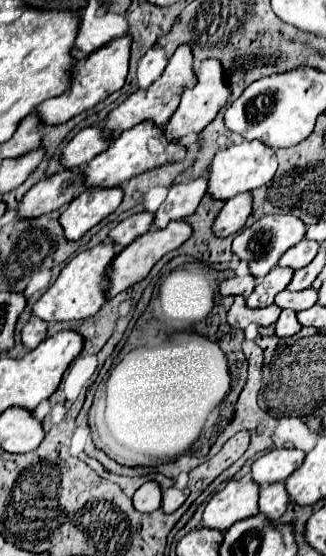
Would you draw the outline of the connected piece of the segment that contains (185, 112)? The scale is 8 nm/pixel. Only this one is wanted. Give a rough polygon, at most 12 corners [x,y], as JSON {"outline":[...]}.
{"outline":[[215,59],[195,69],[195,85],[161,127],[167,141],[201,133],[229,97]]}

